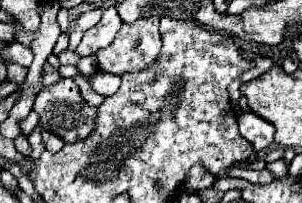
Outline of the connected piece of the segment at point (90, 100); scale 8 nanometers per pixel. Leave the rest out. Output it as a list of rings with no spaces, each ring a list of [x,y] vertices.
[[[76,79],[76,83],[78,83],[80,91],[82,91],[82,99],[84,99],[90,107],[98,107],[98,103],[104,101],[102,95],[98,95],[98,93],[94,93],[94,91],[90,89],[90,85],[88,85],[86,79]]]

